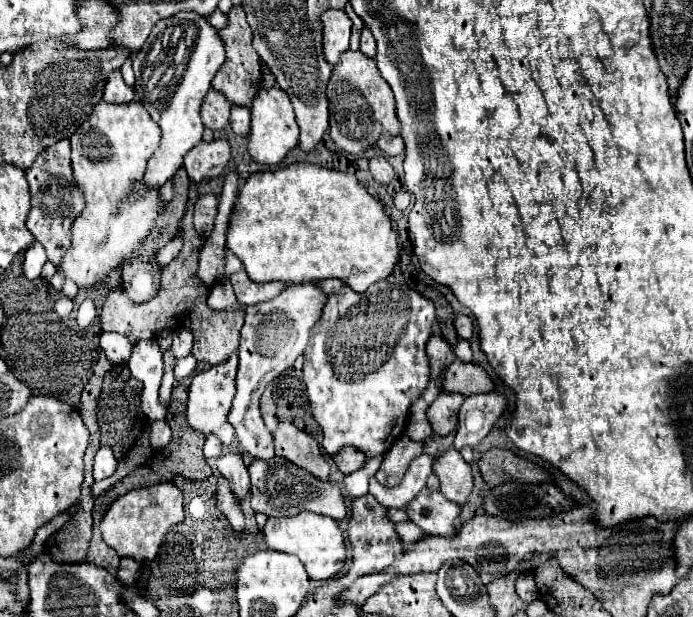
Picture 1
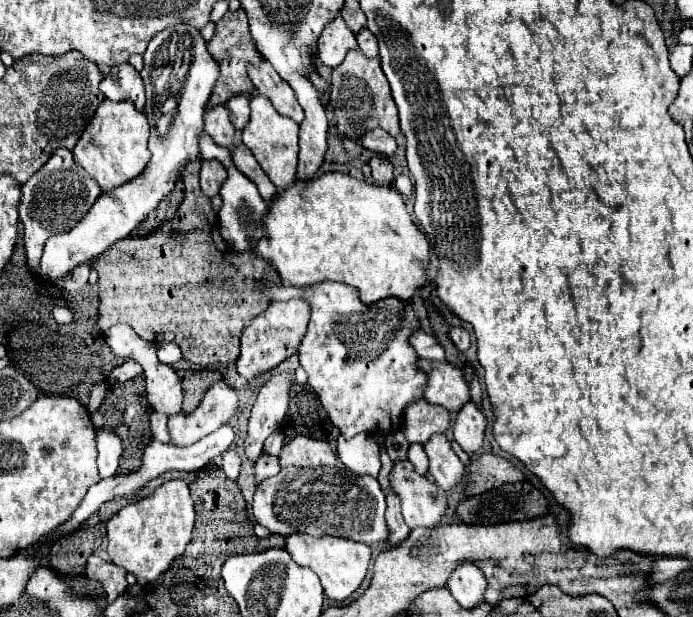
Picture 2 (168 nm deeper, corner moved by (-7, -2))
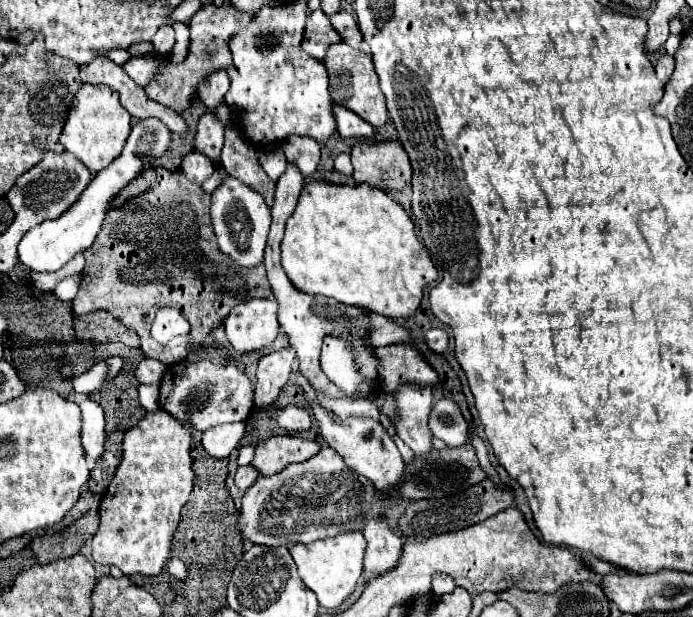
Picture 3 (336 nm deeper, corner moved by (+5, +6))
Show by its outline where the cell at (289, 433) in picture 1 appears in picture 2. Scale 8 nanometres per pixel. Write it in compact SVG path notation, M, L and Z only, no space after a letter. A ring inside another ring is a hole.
M298 435L288 445L282 447L278 455L280 467L320 467L320 465L334 465L336 453L326 441L310 439L304 435Z

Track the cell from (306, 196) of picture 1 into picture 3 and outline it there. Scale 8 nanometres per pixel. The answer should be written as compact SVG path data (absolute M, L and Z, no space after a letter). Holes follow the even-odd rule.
M330 181L306 183L302 187L298 207L286 223L280 249L282 267L300 291L326 295L340 303L358 305L392 319L412 317L420 305L424 285L438 277L428 251L414 233L414 223L408 213L392 199L390 193L374 189L374 185L342 185Z

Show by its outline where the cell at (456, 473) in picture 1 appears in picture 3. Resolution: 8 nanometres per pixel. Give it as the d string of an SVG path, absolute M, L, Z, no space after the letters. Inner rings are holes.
M400 385L394 391L400 419L394 423L398 437L420 457L432 453L432 433L428 427L430 407L432 407L432 389L420 385Z

